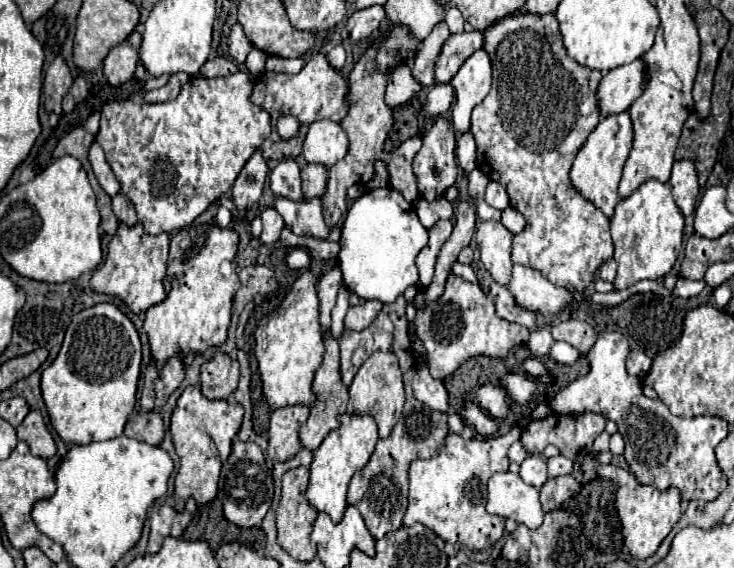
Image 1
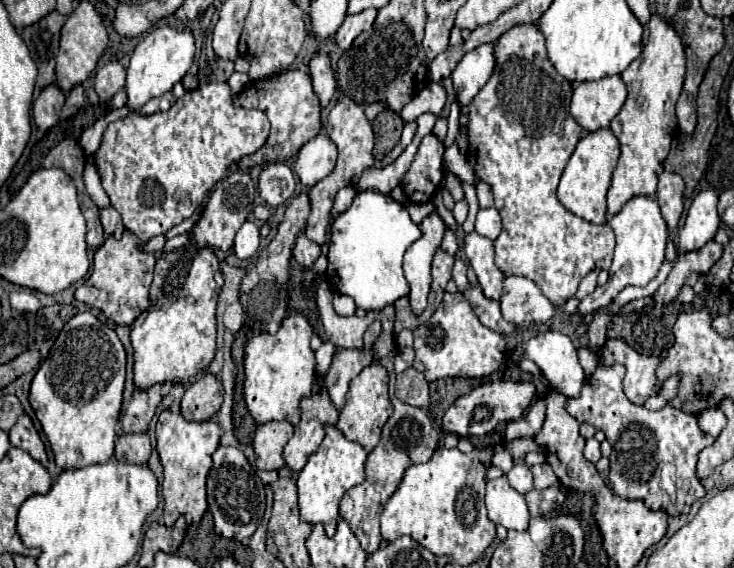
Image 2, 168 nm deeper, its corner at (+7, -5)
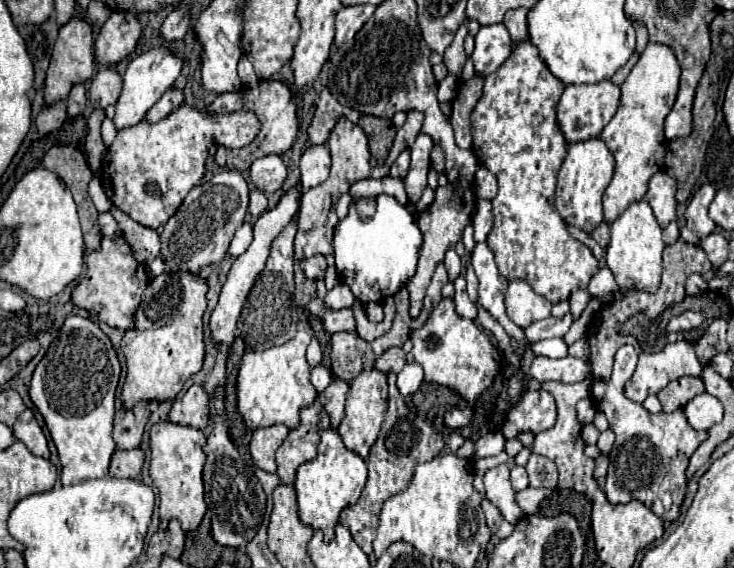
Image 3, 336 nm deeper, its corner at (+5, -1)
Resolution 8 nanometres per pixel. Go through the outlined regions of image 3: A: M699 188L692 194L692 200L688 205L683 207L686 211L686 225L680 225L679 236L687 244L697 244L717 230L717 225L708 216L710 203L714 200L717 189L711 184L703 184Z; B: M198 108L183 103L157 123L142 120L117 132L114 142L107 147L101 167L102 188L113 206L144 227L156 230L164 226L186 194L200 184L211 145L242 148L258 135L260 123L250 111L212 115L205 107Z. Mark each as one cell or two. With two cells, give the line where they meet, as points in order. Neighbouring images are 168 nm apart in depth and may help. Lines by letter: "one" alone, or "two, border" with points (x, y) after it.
A: one
B: one

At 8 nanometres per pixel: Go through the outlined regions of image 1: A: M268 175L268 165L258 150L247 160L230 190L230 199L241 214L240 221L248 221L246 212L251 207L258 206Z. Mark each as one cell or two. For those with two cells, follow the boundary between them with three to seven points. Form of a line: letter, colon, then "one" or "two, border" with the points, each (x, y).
A: one

